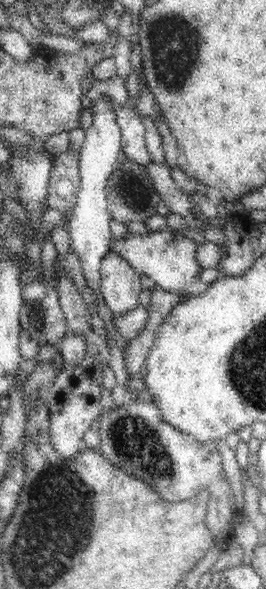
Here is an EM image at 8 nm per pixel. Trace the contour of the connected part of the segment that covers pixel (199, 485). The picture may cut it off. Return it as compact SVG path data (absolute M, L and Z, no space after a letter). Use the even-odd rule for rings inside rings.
M143 397L129 398L123 405L105 409L95 422L100 433L98 451L112 464L121 466L131 475L145 480L171 502L193 499L206 490L209 496L207 529L216 538L223 531L232 531L239 515L234 509L235 494L224 473L219 446L215 442L201 442L164 421L160 409Z

